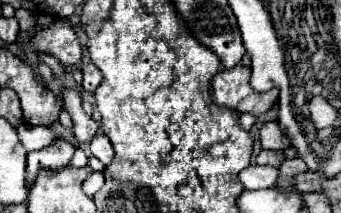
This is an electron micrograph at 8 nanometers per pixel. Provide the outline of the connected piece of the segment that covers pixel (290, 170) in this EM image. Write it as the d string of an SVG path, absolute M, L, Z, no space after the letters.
M295 157L295 159L285 159L285 161L281 163L279 171L281 171L281 177L279 177L279 181L277 181L277 189L295 189L293 183L291 183L291 179L293 179L295 175L307 171L307 165L305 165L305 161L299 159L299 157Z

